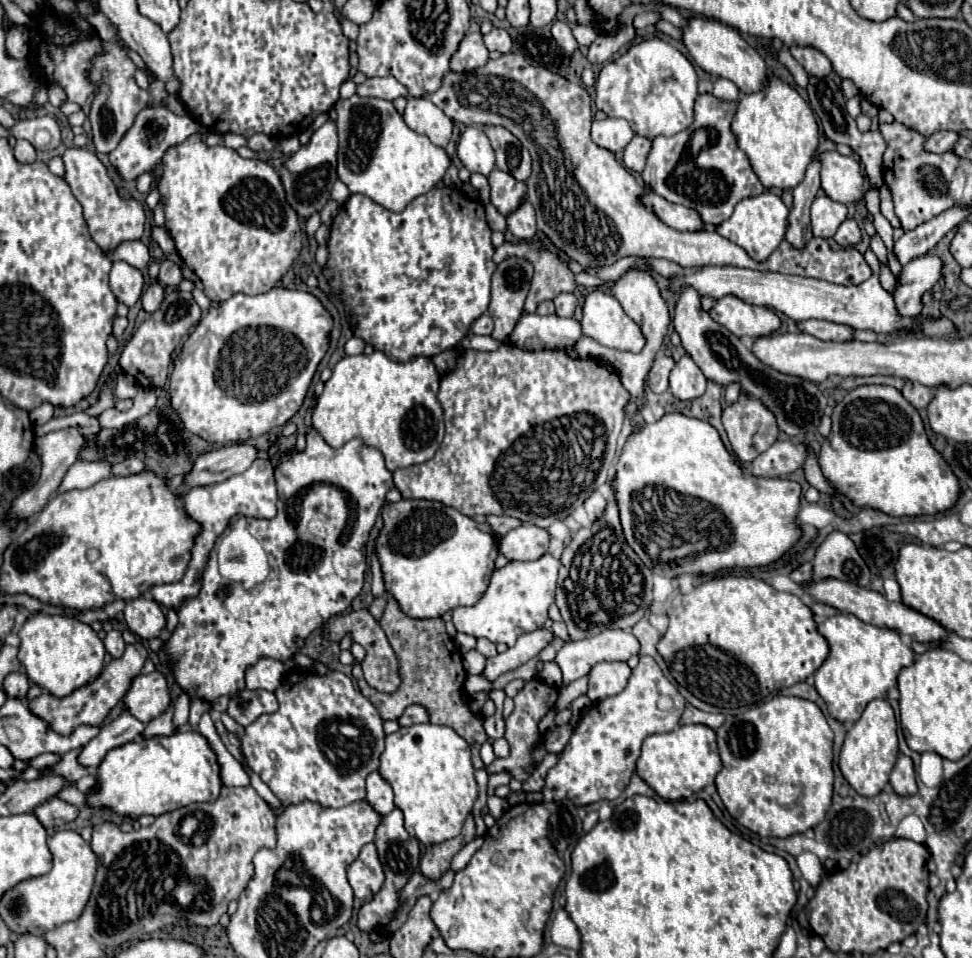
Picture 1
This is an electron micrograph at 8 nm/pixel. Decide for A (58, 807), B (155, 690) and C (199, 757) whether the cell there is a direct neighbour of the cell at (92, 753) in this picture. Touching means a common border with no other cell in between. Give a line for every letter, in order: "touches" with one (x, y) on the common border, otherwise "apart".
A: apart
B: touches (134, 716)
C: touches (112, 749)

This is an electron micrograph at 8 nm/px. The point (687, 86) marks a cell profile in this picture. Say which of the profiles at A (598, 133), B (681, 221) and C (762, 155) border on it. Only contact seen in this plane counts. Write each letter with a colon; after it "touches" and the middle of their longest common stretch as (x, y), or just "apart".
A: touches (626, 121)
B: apart
C: apart

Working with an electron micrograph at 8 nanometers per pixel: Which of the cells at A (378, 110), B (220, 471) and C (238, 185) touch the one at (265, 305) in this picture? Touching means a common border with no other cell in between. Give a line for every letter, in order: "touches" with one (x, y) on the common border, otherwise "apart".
A: apart
B: touches (231, 443)
C: touches (245, 293)

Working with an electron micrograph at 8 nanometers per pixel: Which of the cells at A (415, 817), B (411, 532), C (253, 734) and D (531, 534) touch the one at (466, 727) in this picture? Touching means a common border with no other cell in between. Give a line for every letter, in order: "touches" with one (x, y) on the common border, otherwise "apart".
A: touches (460, 737)
B: touches (407, 613)
C: touches (366, 697)
D: apart

